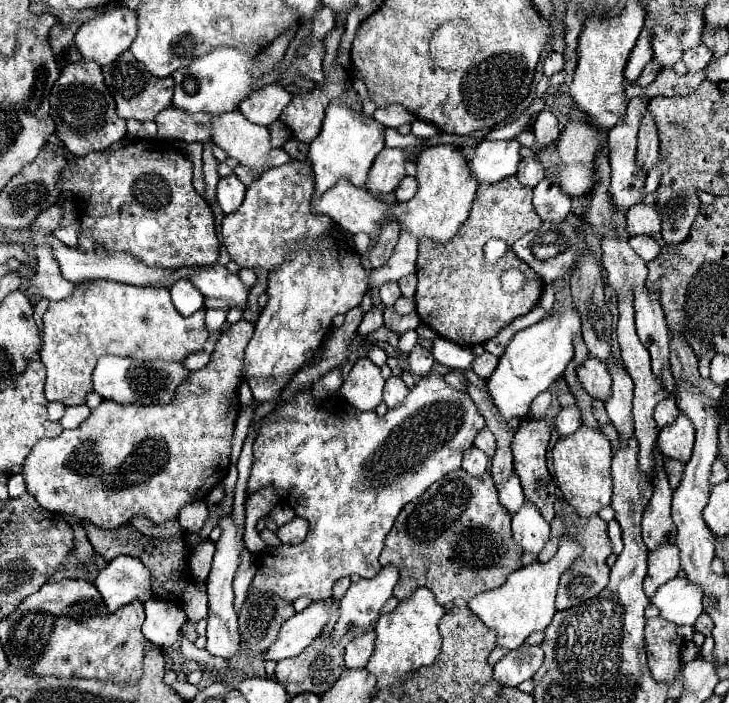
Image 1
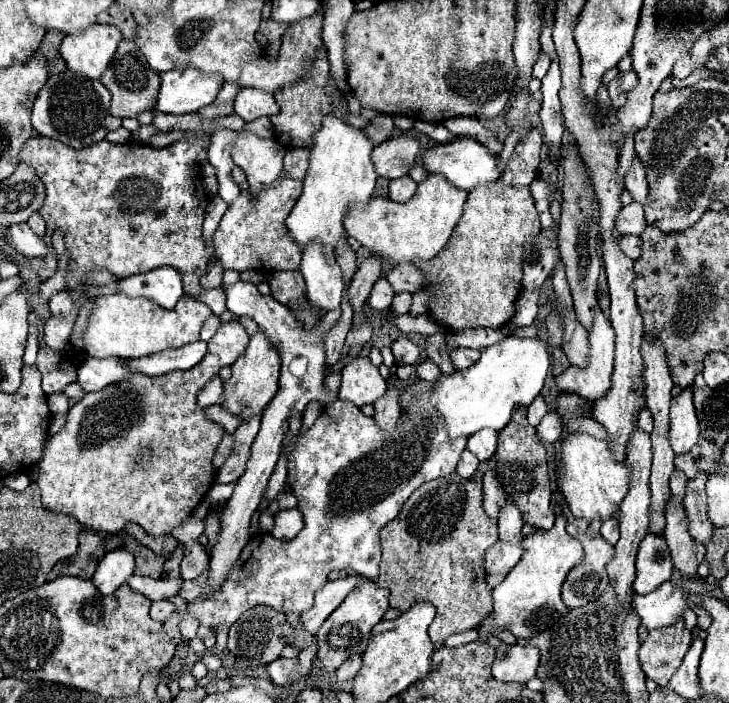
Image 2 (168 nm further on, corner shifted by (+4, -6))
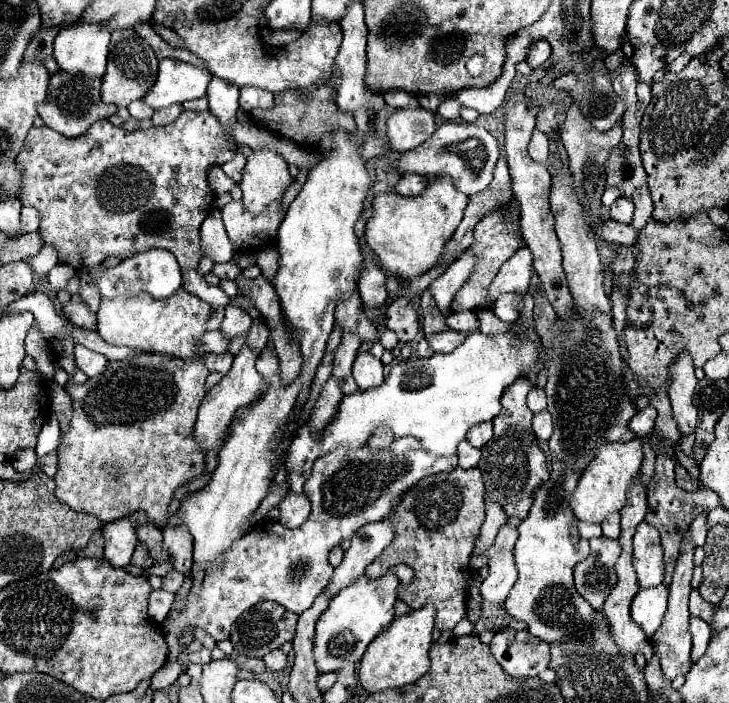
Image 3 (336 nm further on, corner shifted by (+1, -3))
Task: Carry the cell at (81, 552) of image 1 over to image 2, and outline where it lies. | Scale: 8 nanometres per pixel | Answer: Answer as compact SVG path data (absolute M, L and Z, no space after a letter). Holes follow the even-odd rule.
M83 530L79 534L79 548L77 554L57 562L53 570L49 572L49 580L57 576L79 576L79 578L91 578L99 560L105 556L105 546L103 540L97 532L93 530Z

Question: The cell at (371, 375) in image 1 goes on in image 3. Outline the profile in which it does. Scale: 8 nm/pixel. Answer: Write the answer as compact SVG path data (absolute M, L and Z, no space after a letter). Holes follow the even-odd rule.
M360 351L356 355L356 361L352 365L352 375L358 383L358 387L362 391L366 389L374 389L380 387L384 383L384 365L380 359L376 359L372 353L368 351Z

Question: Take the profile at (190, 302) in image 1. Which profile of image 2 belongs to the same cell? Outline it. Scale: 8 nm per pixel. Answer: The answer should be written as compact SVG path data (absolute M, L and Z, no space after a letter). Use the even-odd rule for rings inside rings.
M159 266L135 276L121 278L117 292L125 296L149 298L163 308L175 308L177 300L183 296L183 284L175 268Z

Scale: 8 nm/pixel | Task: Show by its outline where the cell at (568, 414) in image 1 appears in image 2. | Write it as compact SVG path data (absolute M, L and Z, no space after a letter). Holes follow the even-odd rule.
M547 412L535 430L543 442L553 444L557 438L561 438L561 420L555 412Z

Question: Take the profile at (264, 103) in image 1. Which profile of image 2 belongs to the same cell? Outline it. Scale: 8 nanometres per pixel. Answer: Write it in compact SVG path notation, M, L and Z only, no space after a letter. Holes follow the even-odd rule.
M241 88L235 102L235 114L239 114L245 122L251 122L259 116L273 116L279 112L279 106L273 94L257 90L257 88Z

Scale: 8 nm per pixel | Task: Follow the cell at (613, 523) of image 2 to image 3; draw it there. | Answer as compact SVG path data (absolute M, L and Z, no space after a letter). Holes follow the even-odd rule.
M612 513L610 517L606 517L602 523L602 531L606 537L618 539L618 535L620 535L620 513Z

